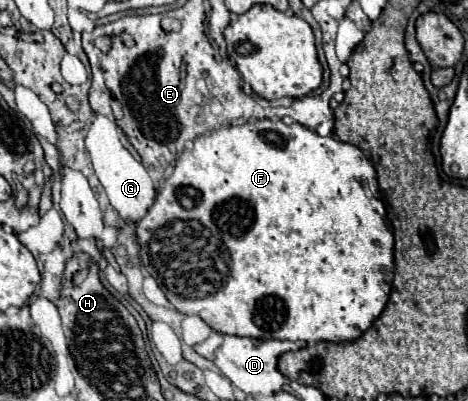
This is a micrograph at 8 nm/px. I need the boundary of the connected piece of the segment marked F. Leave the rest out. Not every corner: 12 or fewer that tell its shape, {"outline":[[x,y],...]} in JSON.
{"outline":[[197,137],[137,223],[213,331],[355,341],[393,287],[363,151]]}

